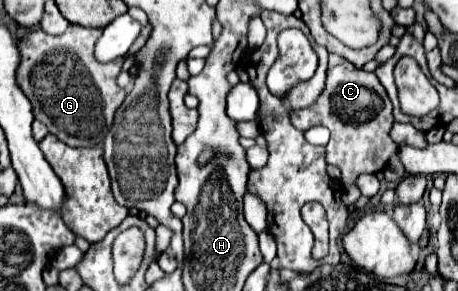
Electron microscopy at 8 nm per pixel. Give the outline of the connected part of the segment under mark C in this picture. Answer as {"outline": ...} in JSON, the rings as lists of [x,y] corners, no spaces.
{"outline":[[[330,55],[326,87],[314,105],[292,111],[292,125],[296,129],[310,129],[314,125],[324,125],[330,129],[330,143],[326,145],[326,161],[340,167],[340,183],[350,187],[362,173],[378,173],[384,169],[390,155],[398,151],[398,145],[390,139],[390,129],[394,123],[392,103],[386,89],[374,73],[356,69],[350,61]]]}

